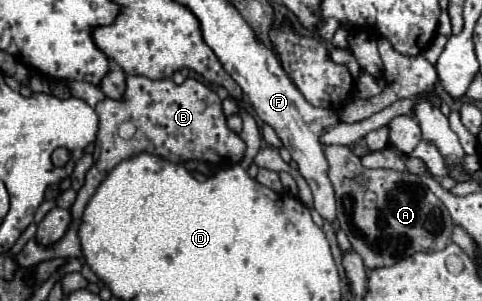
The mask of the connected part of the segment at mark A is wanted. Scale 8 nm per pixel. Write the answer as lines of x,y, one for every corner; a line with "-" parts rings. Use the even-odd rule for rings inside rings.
326,146
324,156
328,160
328,178
336,192
340,228
346,232
352,248
362,256
368,270
374,266
392,266
418,250
434,252
450,244
450,230
454,222
450,220
446,206
442,206
442,202
420,182
418,174
408,170
368,170
348,146
-
368,190
376,192
380,200
380,206
374,210
368,210
362,204
364,192

